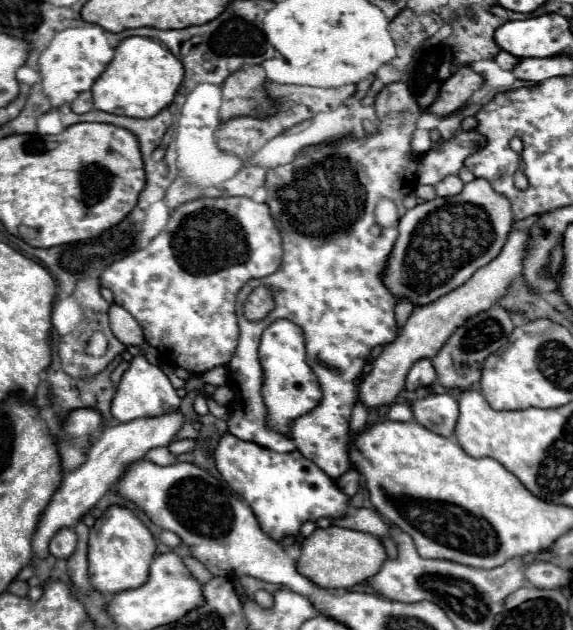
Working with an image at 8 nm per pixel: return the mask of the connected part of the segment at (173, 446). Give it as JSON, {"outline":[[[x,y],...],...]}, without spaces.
{"outline":[[[175,440],[175,442],[171,442],[167,448],[171,450],[171,454],[179,456],[179,454],[183,454],[183,452],[193,450],[193,446],[195,446],[195,442],[193,442],[193,440]]]}

